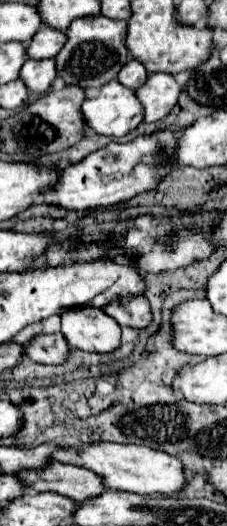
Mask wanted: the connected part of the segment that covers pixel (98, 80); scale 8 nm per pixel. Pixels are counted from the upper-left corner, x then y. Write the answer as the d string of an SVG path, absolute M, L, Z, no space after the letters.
M86 16L74 20L66 30L68 42L64 50L60 50L56 56L58 78L62 78L66 84L82 88L100 88L114 80L130 58L126 48L126 32L128 22L124 20L112 20L106 16Z

